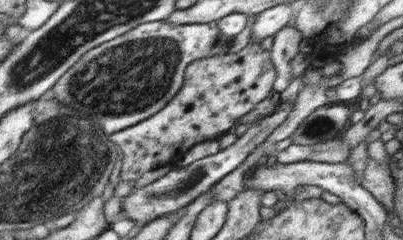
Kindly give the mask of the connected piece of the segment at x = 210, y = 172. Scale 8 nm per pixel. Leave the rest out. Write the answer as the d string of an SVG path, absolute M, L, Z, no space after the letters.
M280 100L272 114L264 117L256 125L250 127L250 130L247 130L235 143L222 149L218 154L201 158L185 167L172 168L166 175L156 181L152 181L151 184L134 189L122 200L121 213L123 213L126 219L150 223L161 218L164 214L170 214L171 212L176 212L176 210L184 211L185 208L192 205L199 197L214 188L224 176L228 176L230 172L234 172L250 156L250 153L257 146L260 146L282 124L282 121L286 118L288 112L290 112L292 105L293 103Z

